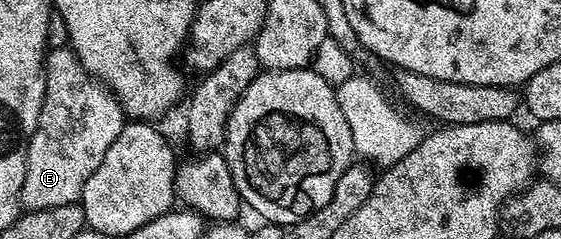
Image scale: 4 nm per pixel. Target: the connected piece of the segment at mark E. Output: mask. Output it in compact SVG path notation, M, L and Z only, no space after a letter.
M68 46L57 50L49 49L44 60L44 103L40 113L40 122L28 145L26 160L26 180L22 180L20 205L25 211L62 208L62 204L79 203L86 180L94 176L106 148L118 140L122 128L126 125L126 115L116 97L107 86L96 81L89 74L78 56Z

